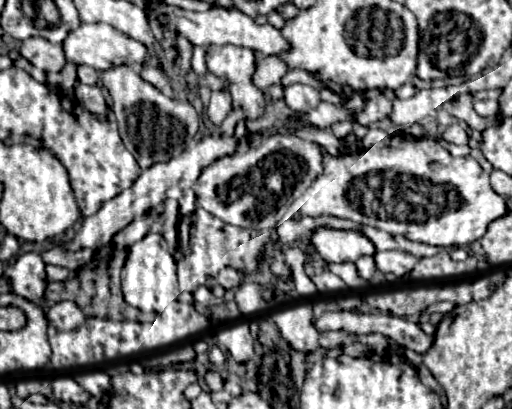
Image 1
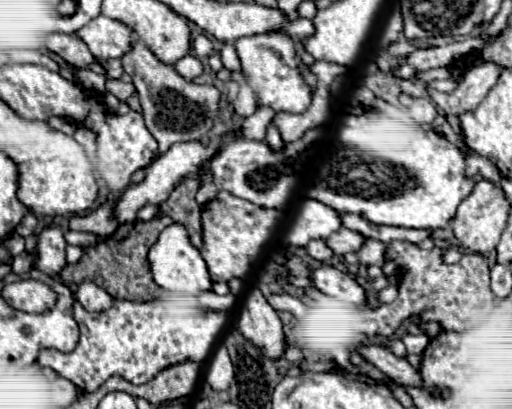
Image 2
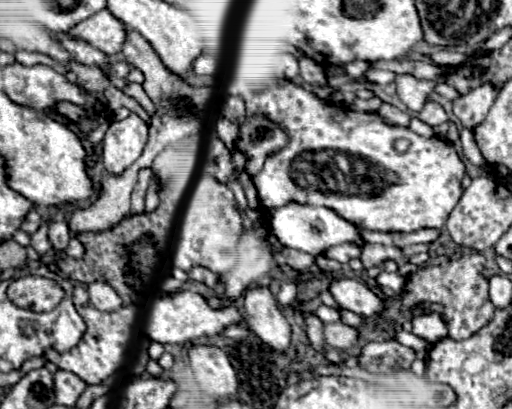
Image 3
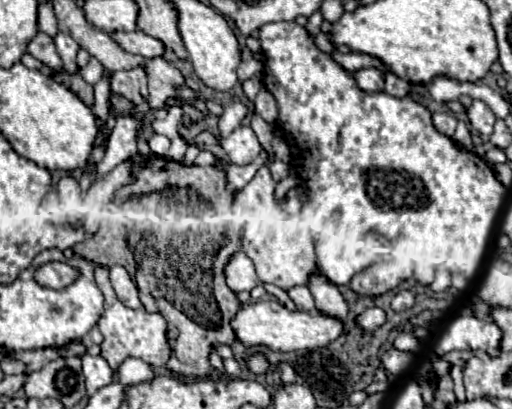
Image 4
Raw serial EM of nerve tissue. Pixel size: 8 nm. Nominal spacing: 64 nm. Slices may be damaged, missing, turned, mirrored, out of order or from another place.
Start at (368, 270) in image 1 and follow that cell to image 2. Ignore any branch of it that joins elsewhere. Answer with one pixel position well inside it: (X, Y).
(317, 249)

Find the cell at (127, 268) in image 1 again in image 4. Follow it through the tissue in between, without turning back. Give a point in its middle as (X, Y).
(240, 275)

